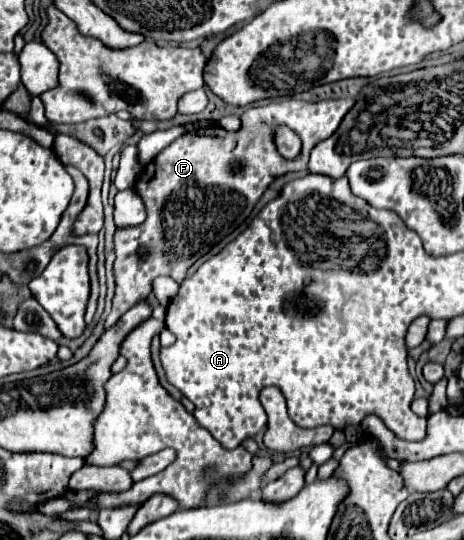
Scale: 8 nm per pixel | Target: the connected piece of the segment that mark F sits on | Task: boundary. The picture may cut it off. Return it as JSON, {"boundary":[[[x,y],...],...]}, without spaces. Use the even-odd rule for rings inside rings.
{"boundary":[[[286,99],[244,111],[242,127],[238,131],[226,131],[222,127],[216,127],[214,131],[190,131],[166,147],[152,161],[152,179],[144,179],[142,173],[136,181],[136,193],[146,205],[146,221],[134,227],[122,227],[114,233],[116,295],[106,327],[112,327],[118,317],[150,295],[154,277],[168,275],[180,283],[194,261],[206,255],[222,237],[228,237],[246,219],[246,215],[252,213],[256,201],[272,183],[272,177],[308,169],[312,147],[328,139],[338,129],[354,101],[356,99],[328,99],[308,103]],[[280,125],[290,127],[302,139],[302,151],[292,161],[274,151],[272,137],[274,129]],[[140,249],[148,251],[146,257],[140,257]]]}

